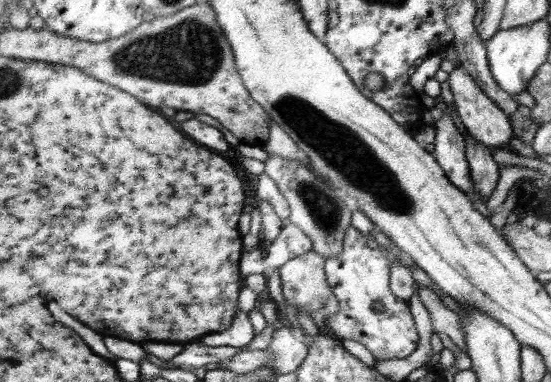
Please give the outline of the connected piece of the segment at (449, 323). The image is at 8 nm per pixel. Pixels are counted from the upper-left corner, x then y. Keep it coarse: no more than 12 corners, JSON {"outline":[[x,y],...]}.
{"outline":[[421,285],[416,291],[426,306],[434,333],[444,333],[467,352],[456,313],[440,296]]}

